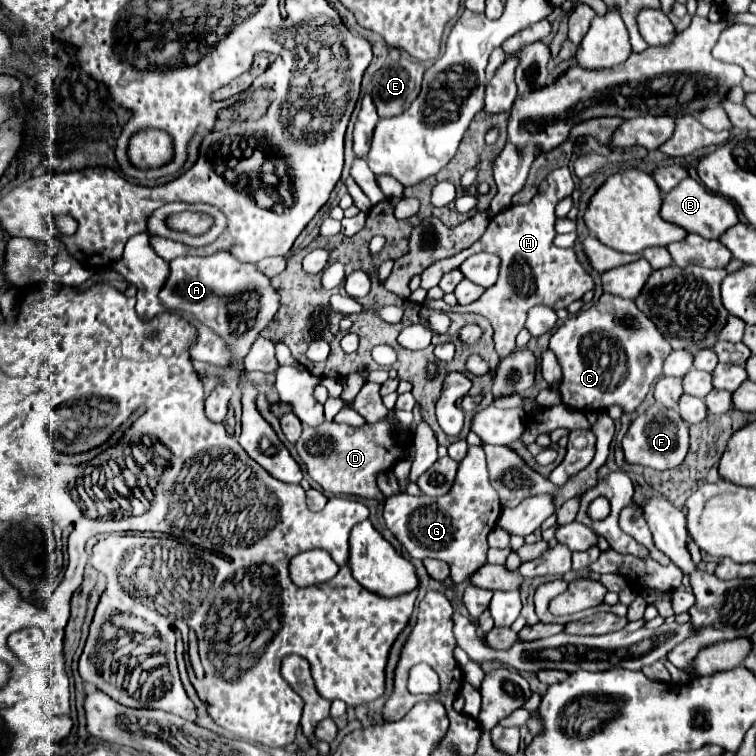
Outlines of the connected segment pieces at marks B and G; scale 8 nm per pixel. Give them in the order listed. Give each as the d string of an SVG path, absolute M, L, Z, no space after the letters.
M684 178L672 192L664 194L660 216L668 222L682 226L686 232L694 232L704 238L718 238L720 234L724 234L728 228L732 228L738 222L736 208L728 198L708 192L700 182L692 178Z
M470 446L466 458L458 466L454 486L440 498L396 494L386 498L384 520L396 540L408 550L412 558L436 558L450 566L450 578L460 584L474 574L484 562L488 552L488 534L496 526L502 512L496 490L490 484L486 456L480 446Z

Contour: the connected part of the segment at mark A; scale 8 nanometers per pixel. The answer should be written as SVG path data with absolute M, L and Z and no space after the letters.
M226 252L206 258L182 256L172 260L170 276L160 290L160 302L166 310L186 312L212 328L228 344L234 362L246 358L258 334L278 310L278 294L270 286L270 280L254 264L242 264Z

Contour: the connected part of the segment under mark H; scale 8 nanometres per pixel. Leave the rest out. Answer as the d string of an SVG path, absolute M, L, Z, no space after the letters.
M560 168L560 170L550 172L544 178L544 182L540 184L538 194L528 204L510 206L510 208L498 212L490 220L484 236L476 244L472 244L470 248L466 248L464 252L460 252L452 258L439 260L426 268L421 274L420 287L429 290L438 285L446 272L460 267L462 262L472 254L490 252L490 254L500 256L500 260L502 260L502 270L500 270L498 282L492 288L484 290L484 294L478 300L474 300L472 304L466 306L449 306L443 299L439 299L435 300L434 309L447 313L480 314L480 316L488 318L492 328L494 328L496 352L504 358L514 350L516 334L524 328L526 312L530 308L544 304L544 306L550 306L552 310L560 310L560 308L566 308L568 304L580 300L588 290L592 290L594 282L592 282L590 274L576 260L574 250L562 250L562 248L556 248L552 244L552 240L556 236L556 232L554 232L554 220L556 220L554 208L562 198L570 196L572 190L574 190L574 182L572 182L568 168Z

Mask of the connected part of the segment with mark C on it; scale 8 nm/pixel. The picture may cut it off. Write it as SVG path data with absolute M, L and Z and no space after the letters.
M602 294L594 306L578 312L576 316L570 316L552 334L550 348L558 356L564 372L564 380L560 384L562 402L580 412L606 410L612 404L620 404L624 412L634 412L642 404L654 380L662 378L662 362L672 352L670 344L656 330L656 326L636 308L634 300L624 300L612 294Z

